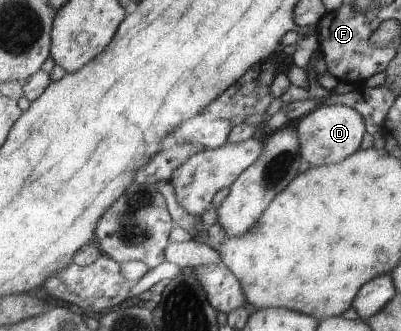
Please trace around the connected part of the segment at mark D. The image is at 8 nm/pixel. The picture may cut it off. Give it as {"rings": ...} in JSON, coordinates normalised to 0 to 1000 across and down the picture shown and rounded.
{"rings":[[[800,314],[748,363],[741,396],[756,483],[778,505],[818,502],[853,489],[898,453],[915,399],[915,372],[905,344],[878,323]]]}

